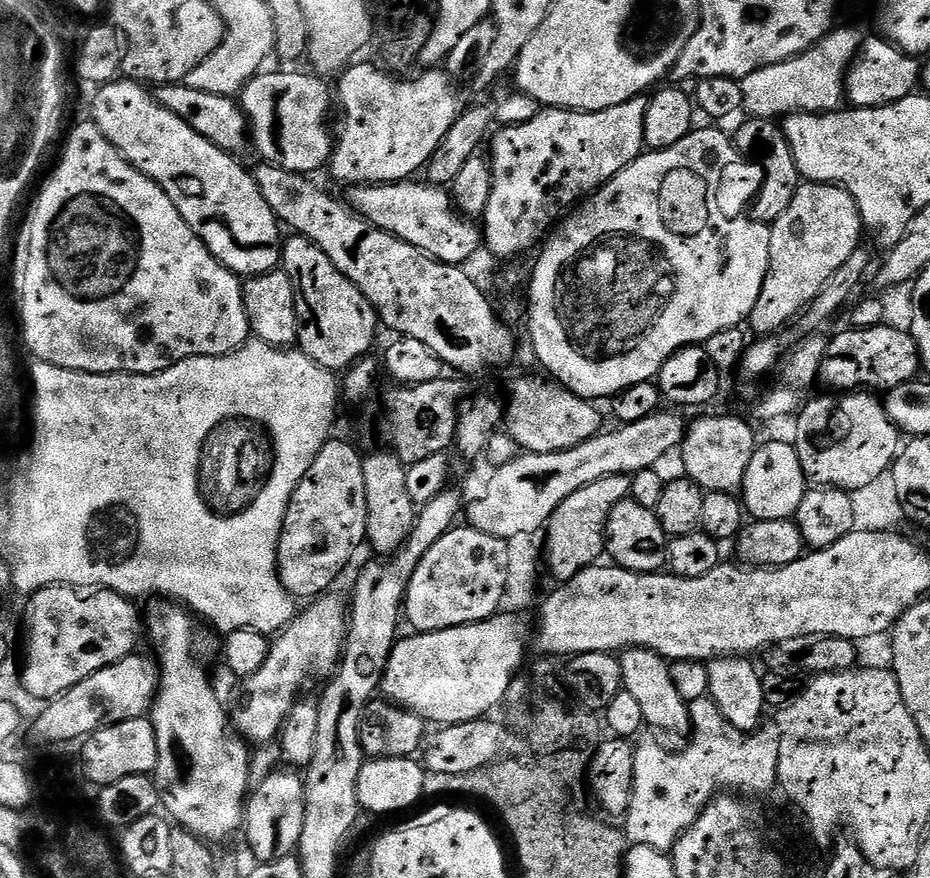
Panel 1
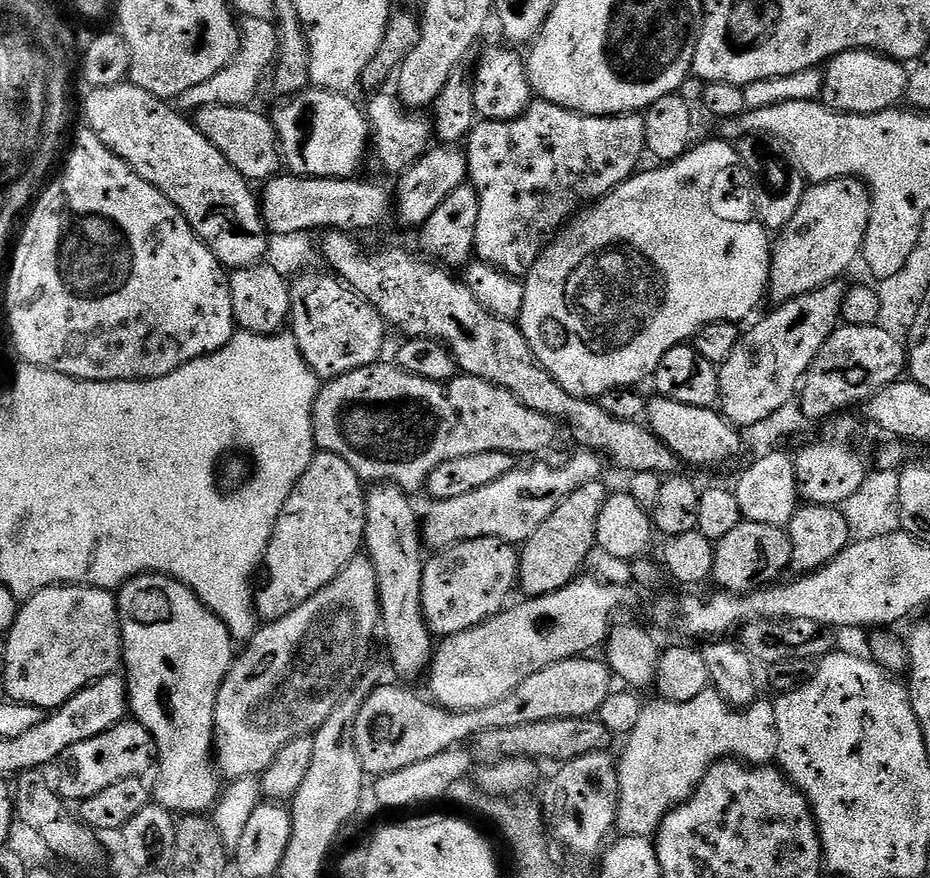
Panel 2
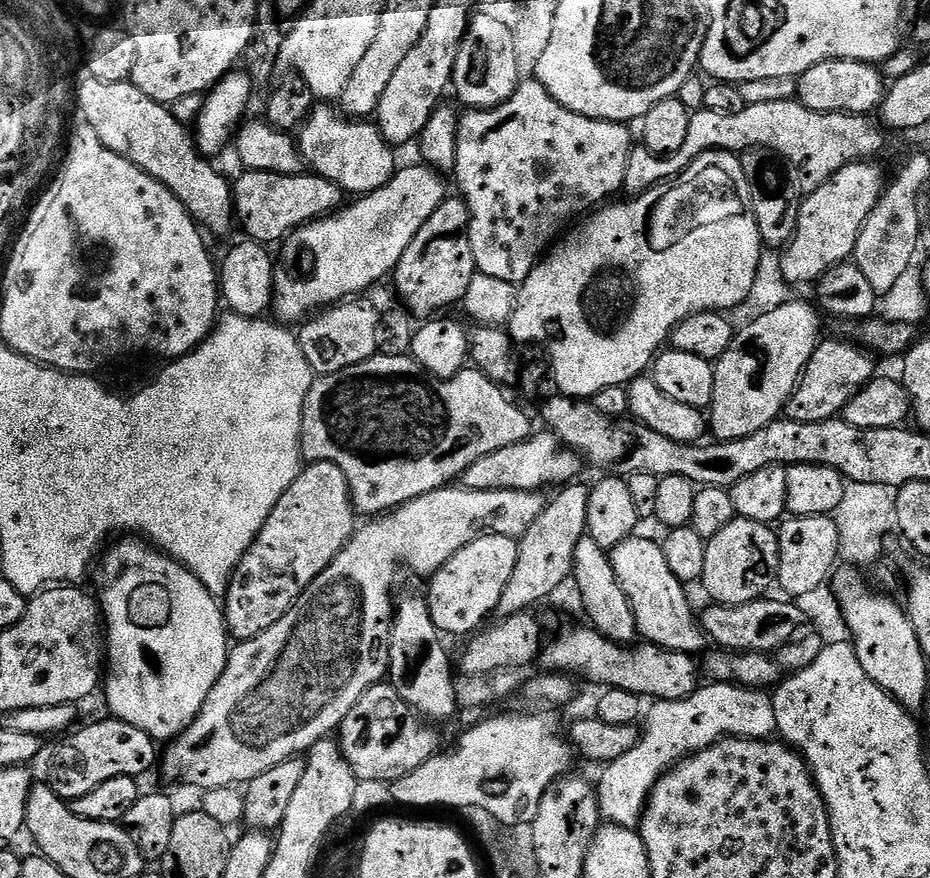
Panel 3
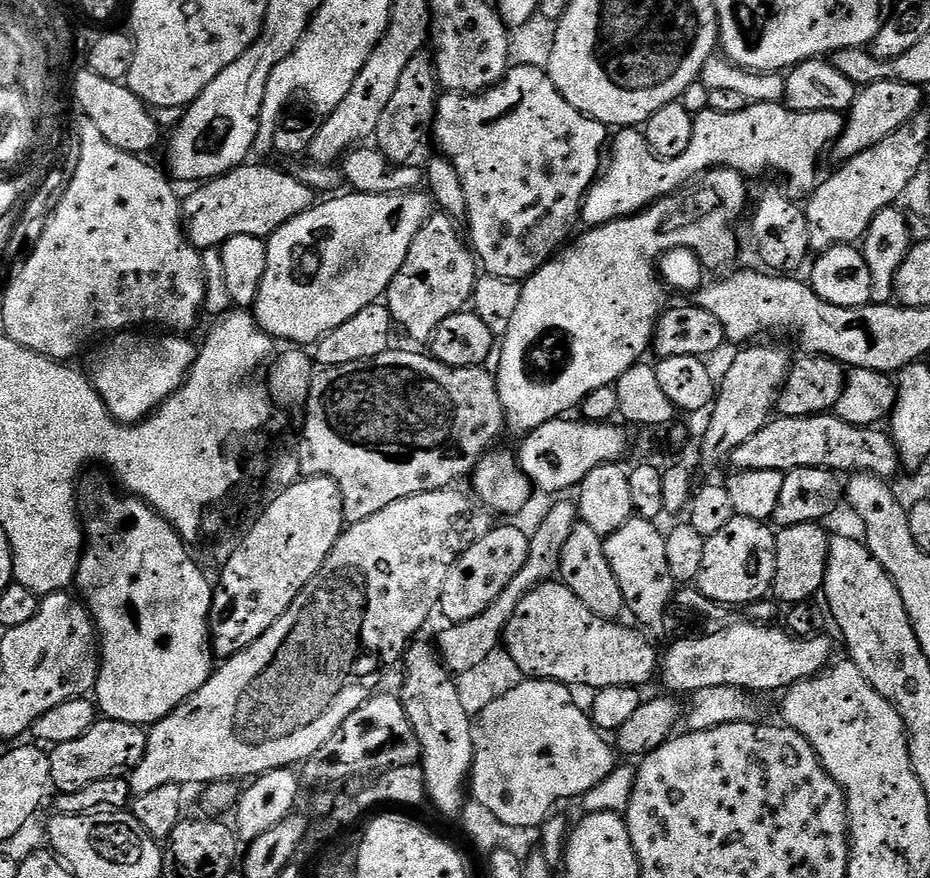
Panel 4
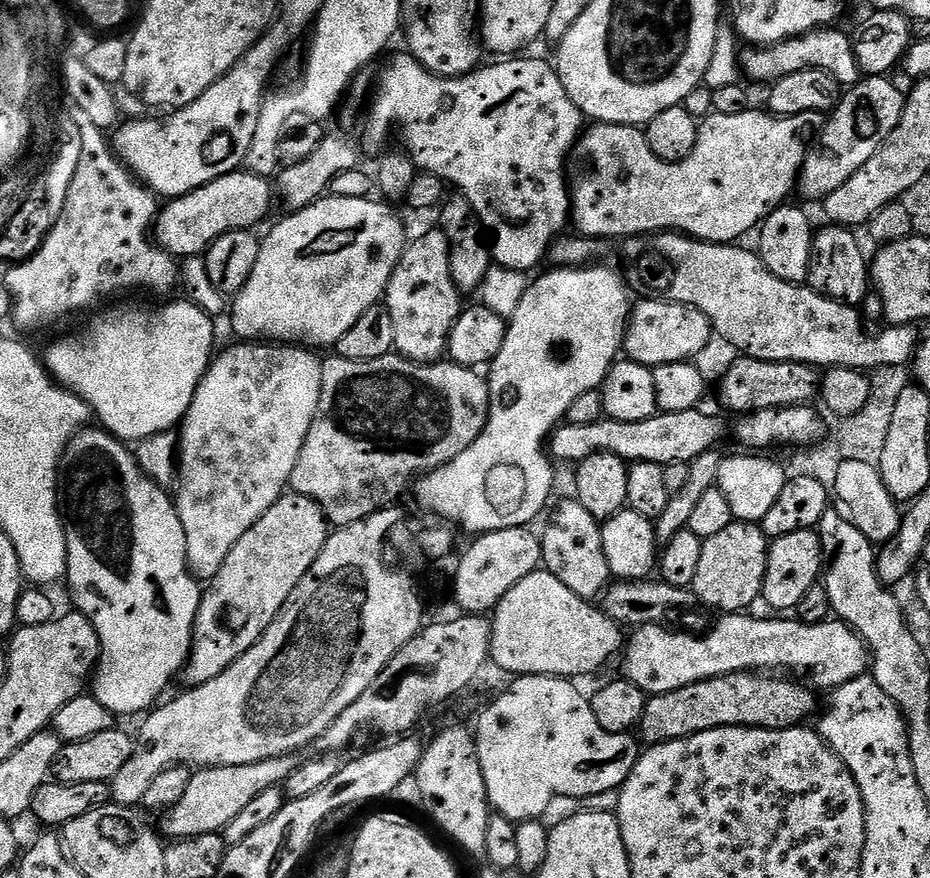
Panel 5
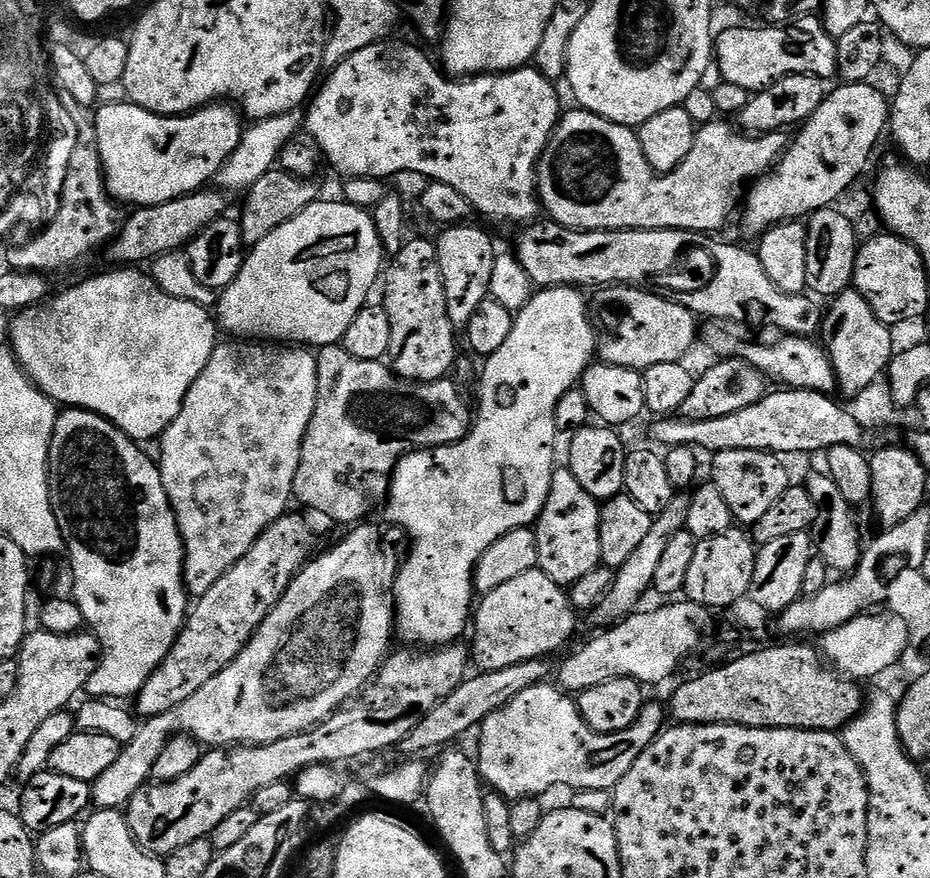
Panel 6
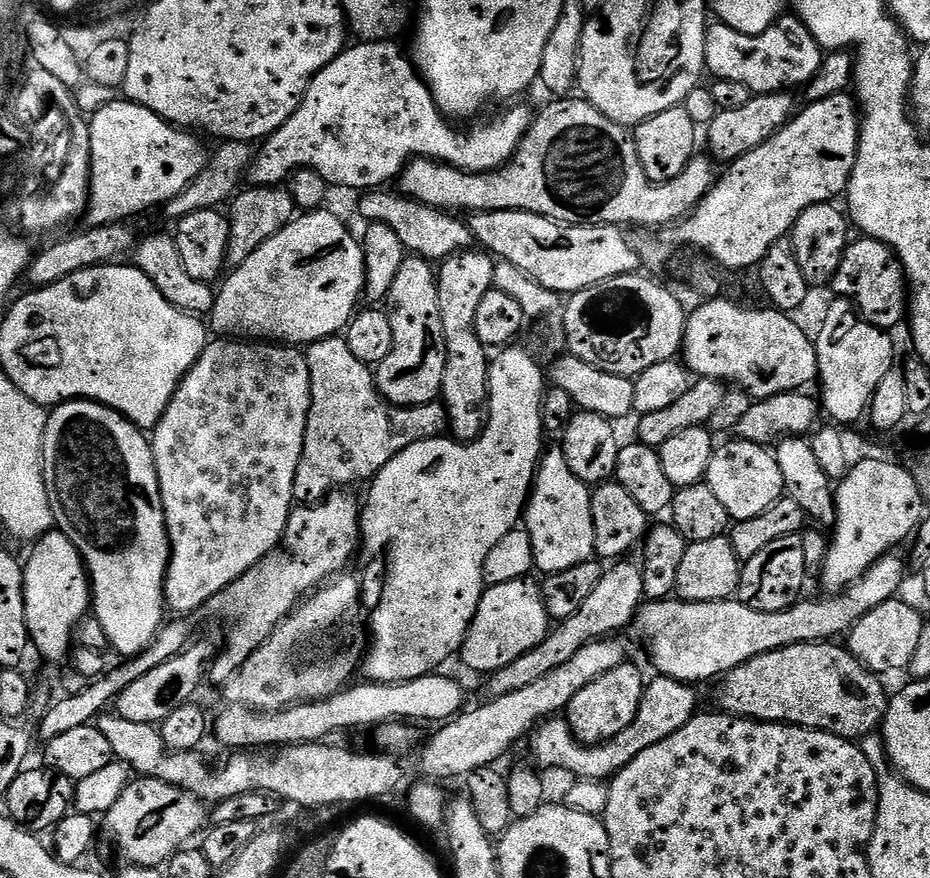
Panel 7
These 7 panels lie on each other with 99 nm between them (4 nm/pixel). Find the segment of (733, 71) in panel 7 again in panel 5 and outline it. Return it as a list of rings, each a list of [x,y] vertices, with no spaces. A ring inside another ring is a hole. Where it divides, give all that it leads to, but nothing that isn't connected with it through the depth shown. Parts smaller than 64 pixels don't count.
[[[829,26],[808,32],[804,36],[782,40],[777,44],[745,47],[738,56],[740,71],[745,77],[757,76],[760,80],[775,82],[786,78],[786,74],[798,74],[798,70],[821,68],[823,72],[830,73],[842,86],[858,84],[862,79],[862,73],[853,37],[849,33],[848,37],[844,32],[835,32],[836,30],[835,27]]]

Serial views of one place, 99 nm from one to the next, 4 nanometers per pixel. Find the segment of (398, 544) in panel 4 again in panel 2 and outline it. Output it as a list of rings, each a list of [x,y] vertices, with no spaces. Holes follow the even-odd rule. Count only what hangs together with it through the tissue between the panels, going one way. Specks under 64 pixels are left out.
[[[576,450],[565,464],[557,468],[548,464],[532,464],[529,468],[517,466],[510,474],[498,478],[498,482],[482,486],[482,490],[470,490],[470,494],[462,494],[462,498],[437,500],[431,505],[433,508],[429,510],[428,517],[422,520],[423,543],[432,550],[443,550],[463,540],[478,538],[498,538],[507,544],[523,545],[532,537],[534,530],[538,530],[538,526],[558,510],[560,503],[578,490],[578,486],[601,479],[600,464],[602,460],[597,453]],[[357,558],[350,561],[340,571],[338,578],[334,578],[334,582],[322,586],[322,590],[318,590],[318,594],[314,594],[314,598],[302,602],[302,606],[298,606],[298,610],[290,610],[290,614],[286,614],[281,620],[265,623],[257,631],[256,635],[247,641],[245,648],[248,649],[241,656],[239,653],[235,657],[232,669],[230,669],[227,678],[224,679],[222,686],[218,690],[216,730],[214,733],[214,763],[217,769],[228,780],[237,780],[243,776],[259,776],[260,773],[266,770],[266,766],[270,766],[270,762],[274,762],[274,757],[277,756],[278,750],[282,750],[282,746],[286,746],[299,736],[315,733],[316,729],[322,726],[322,722],[326,722],[326,718],[330,718],[330,710],[334,710],[334,706],[338,706],[338,702],[343,696],[352,690],[356,681],[363,674],[364,669],[368,667],[373,659],[372,643],[378,640],[378,629],[380,627],[380,591],[376,581],[376,570],[372,565],[372,561],[368,558]]]

